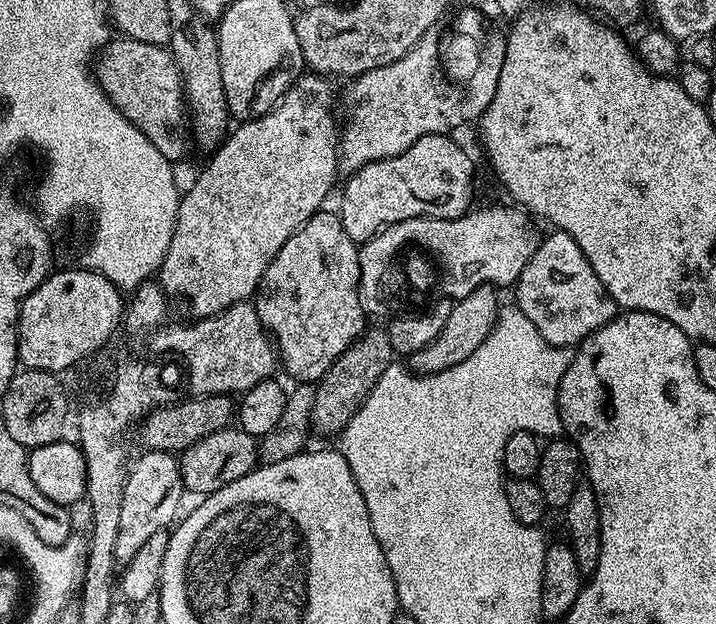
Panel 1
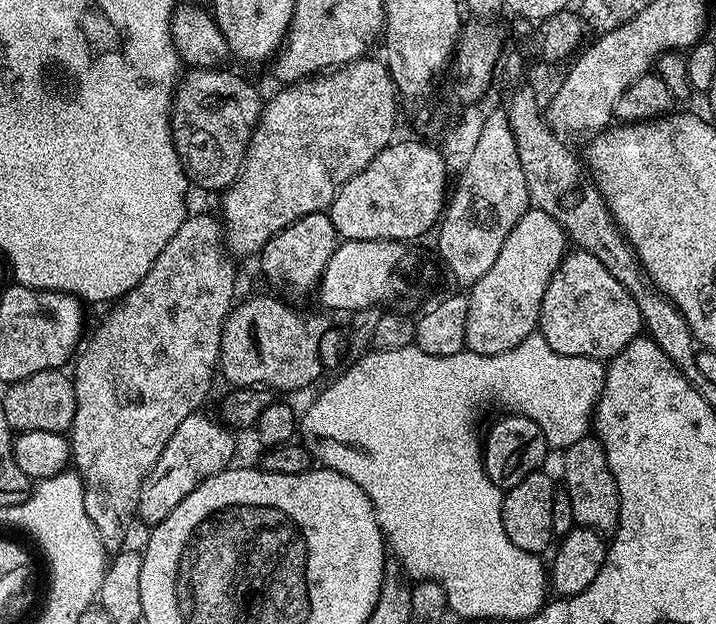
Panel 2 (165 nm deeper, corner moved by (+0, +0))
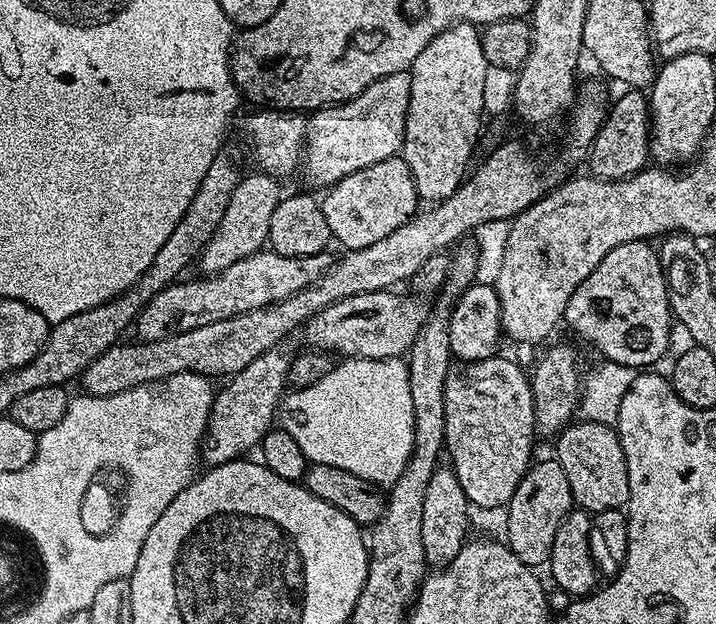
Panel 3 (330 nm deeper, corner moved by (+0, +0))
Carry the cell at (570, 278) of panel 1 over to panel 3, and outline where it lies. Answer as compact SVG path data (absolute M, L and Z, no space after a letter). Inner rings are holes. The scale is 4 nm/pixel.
M642 240L614 246L614 250L594 266L590 278L574 290L564 311L563 323L593 344L605 361L637 370L656 366L668 352L674 329L659 251Z

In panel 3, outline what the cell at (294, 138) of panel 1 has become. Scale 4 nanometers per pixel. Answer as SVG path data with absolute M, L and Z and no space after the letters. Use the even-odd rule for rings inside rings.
M408 72L390 74L362 90L345 104L313 111L307 117L308 138L302 161L302 172L319 190L327 190L342 178L374 162L397 155L404 143L404 123L410 106L410 82Z

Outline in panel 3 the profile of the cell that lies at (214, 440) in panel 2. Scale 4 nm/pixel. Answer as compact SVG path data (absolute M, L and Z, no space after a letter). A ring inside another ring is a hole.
M288 342L276 344L266 350L246 370L237 372L227 381L224 389L219 389L212 404L212 413L208 419L208 431L202 441L202 456L209 465L225 464L231 460L241 459L245 454L259 445L261 438L273 427L282 397L286 392L288 371L292 365L294 348Z

